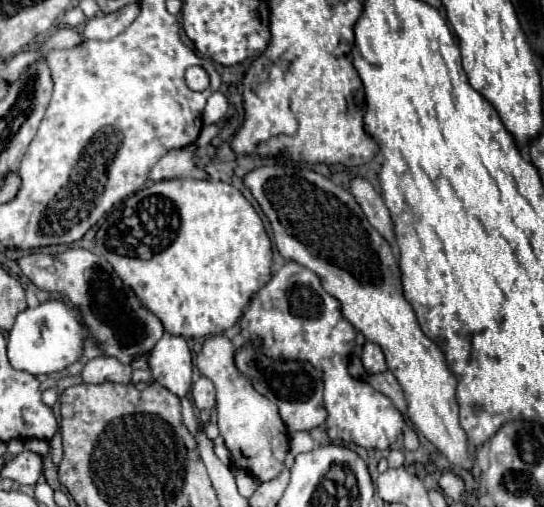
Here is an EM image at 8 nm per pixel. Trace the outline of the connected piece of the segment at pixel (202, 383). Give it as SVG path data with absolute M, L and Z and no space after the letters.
M199 377L191 389L193 403L197 409L213 409L215 407L215 387L207 377Z

